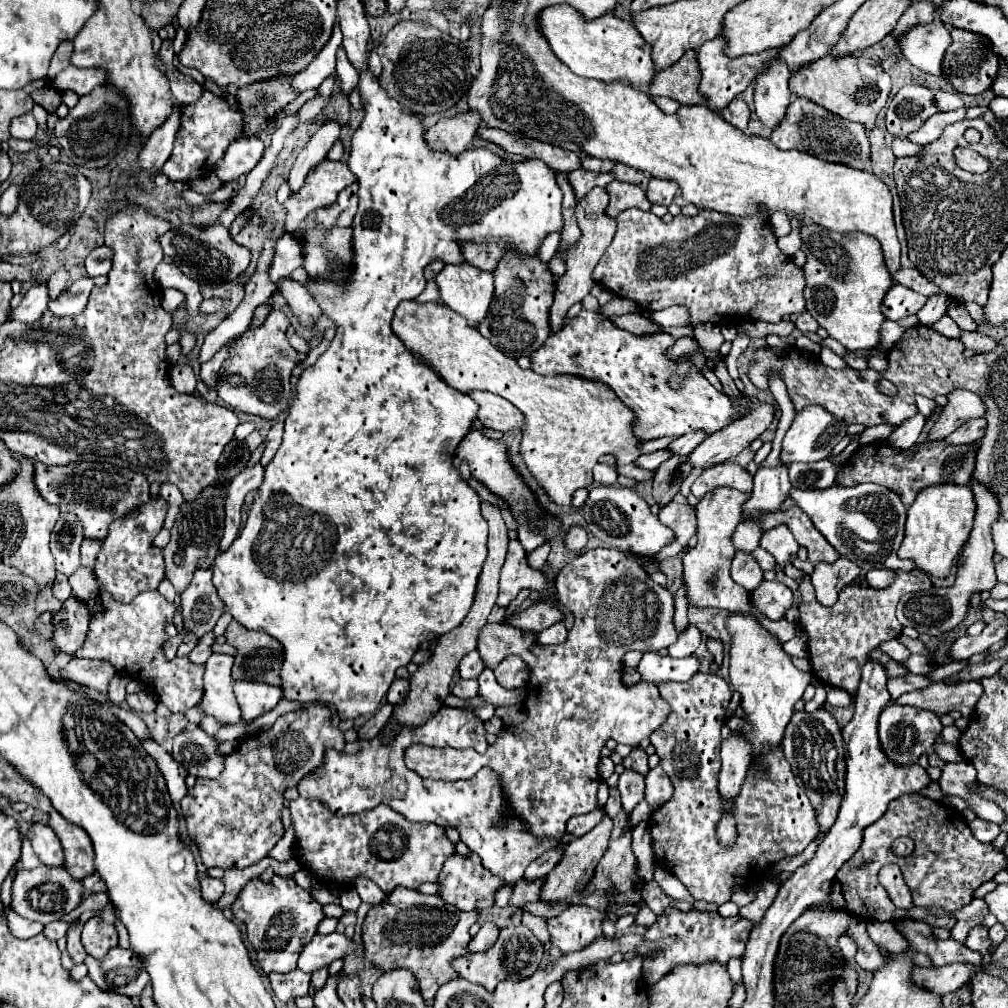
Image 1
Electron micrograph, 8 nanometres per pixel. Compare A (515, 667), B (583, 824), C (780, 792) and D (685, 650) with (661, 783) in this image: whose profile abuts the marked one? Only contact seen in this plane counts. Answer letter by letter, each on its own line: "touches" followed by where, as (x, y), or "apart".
A: apart
B: apart
C: touches (672, 786)
D: apart

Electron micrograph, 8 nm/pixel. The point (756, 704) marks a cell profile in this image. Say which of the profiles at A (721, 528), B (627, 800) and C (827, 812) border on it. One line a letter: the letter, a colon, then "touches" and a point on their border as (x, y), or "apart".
A: touches (741, 613)
B: apart
C: touches (785, 728)

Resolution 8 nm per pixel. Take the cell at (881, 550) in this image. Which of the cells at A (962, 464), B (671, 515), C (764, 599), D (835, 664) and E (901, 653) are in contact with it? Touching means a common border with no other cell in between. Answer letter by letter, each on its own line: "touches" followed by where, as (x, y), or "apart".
A: touches (879, 485)
B: apart
C: apart
D: touches (904, 570)
E: apart

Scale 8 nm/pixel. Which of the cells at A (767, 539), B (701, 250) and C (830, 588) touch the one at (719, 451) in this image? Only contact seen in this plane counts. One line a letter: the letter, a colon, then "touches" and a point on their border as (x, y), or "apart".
A: apart
B: apart
C: apart

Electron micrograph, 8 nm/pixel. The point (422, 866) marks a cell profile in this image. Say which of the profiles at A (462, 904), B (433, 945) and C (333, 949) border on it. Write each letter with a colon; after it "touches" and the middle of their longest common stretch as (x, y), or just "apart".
A: touches (443, 865)
B: touches (400, 885)
C: apart

